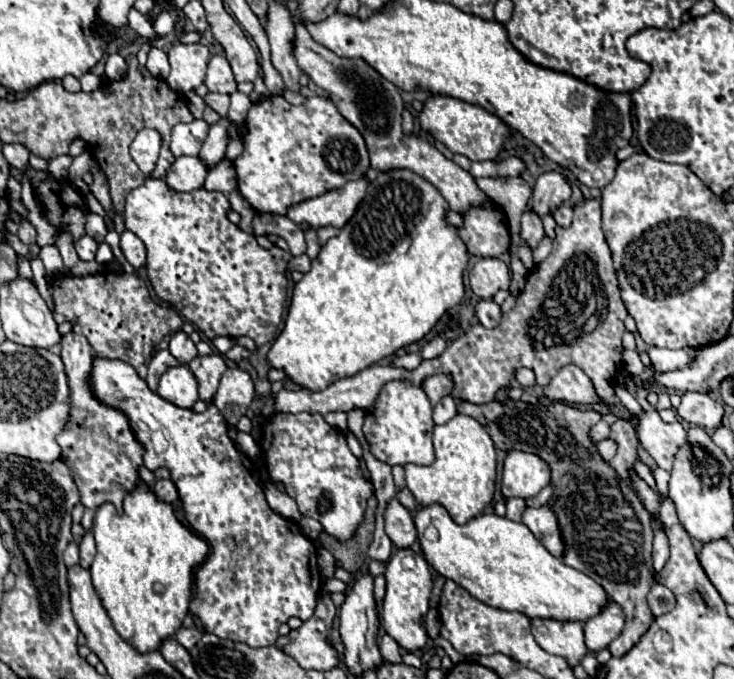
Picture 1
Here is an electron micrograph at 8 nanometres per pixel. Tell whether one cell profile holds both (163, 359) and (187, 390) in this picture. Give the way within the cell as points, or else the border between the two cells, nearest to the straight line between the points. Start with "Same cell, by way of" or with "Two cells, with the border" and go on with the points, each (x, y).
Two cells, with the border (157, 392), (161, 375), (171, 367), (182, 364)

